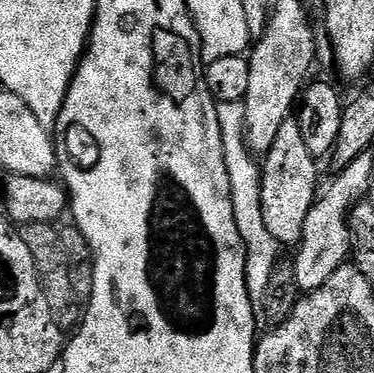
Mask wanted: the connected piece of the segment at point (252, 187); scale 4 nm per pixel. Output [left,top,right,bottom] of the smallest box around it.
[222,106,283,304]

